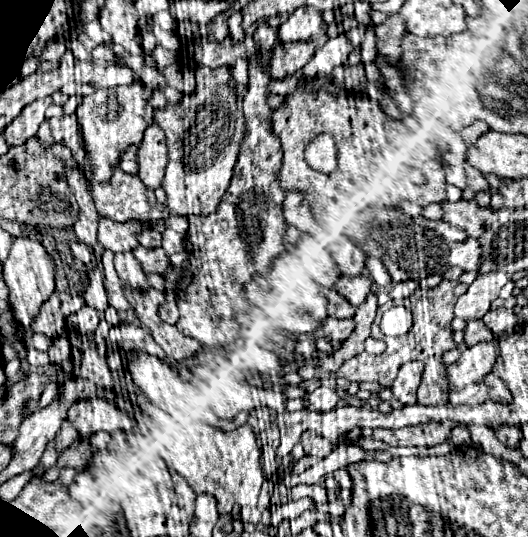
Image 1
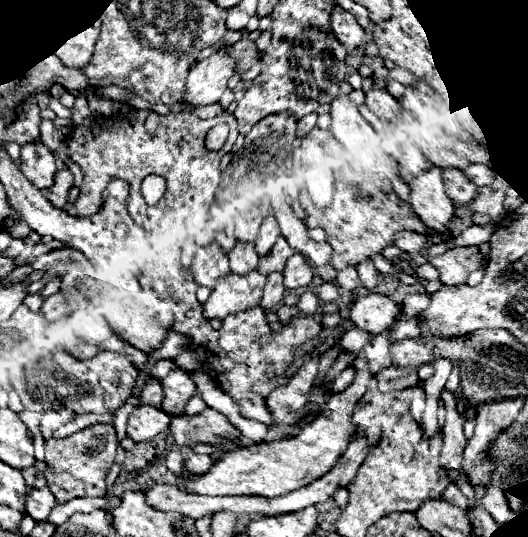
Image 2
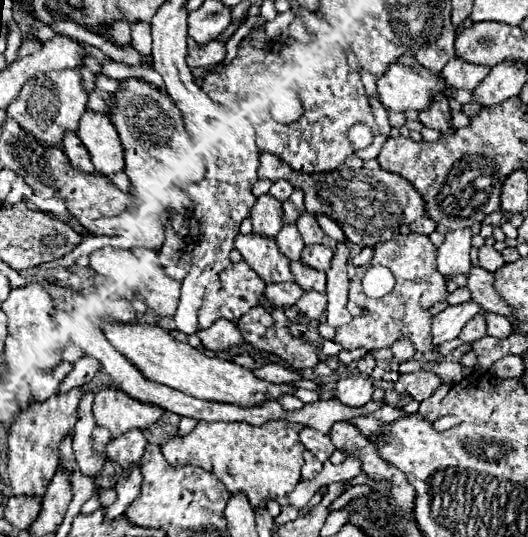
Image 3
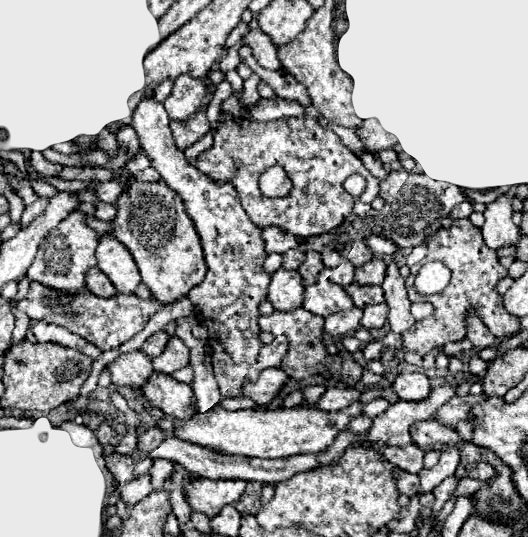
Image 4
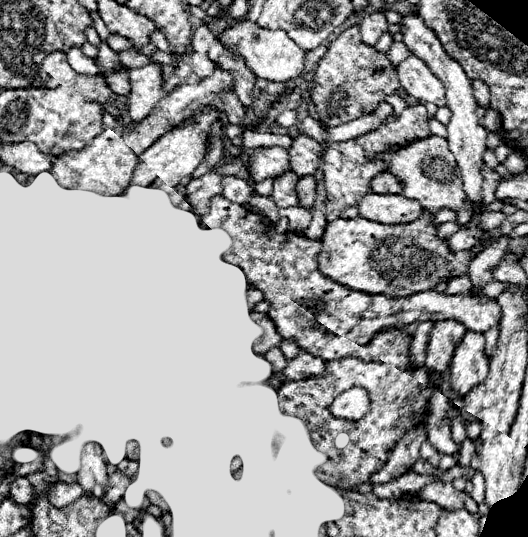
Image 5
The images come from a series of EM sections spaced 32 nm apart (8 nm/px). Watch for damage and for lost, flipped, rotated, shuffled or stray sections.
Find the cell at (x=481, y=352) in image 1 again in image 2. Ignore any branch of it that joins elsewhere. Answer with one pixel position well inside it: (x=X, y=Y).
(x=433, y=206)

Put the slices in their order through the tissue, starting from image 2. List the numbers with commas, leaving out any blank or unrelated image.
2, 3, 4, 5, 1

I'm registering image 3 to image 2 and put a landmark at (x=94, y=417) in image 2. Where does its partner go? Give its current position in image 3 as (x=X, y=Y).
(x=74, y=224)

